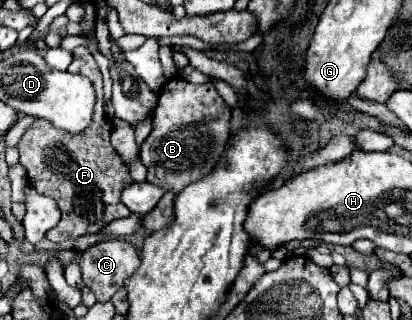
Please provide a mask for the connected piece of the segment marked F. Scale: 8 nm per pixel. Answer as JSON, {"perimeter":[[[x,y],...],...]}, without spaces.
{"perimeter":[[[86,46],[74,48],[72,56],[74,60],[68,66],[68,72],[76,72],[90,78],[98,96],[92,126],[84,130],[84,134],[68,134],[64,130],[56,130],[54,126],[50,126],[50,122],[34,120],[18,142],[20,164],[26,168],[32,188],[38,194],[54,198],[60,206],[62,220],[46,234],[46,238],[52,242],[64,242],[68,238],[74,240],[86,234],[98,234],[112,220],[130,216],[130,210],[124,208],[120,202],[120,190],[132,184],[132,178],[128,174],[128,166],[118,158],[118,154],[110,146],[112,122],[102,108],[102,74]]]}

